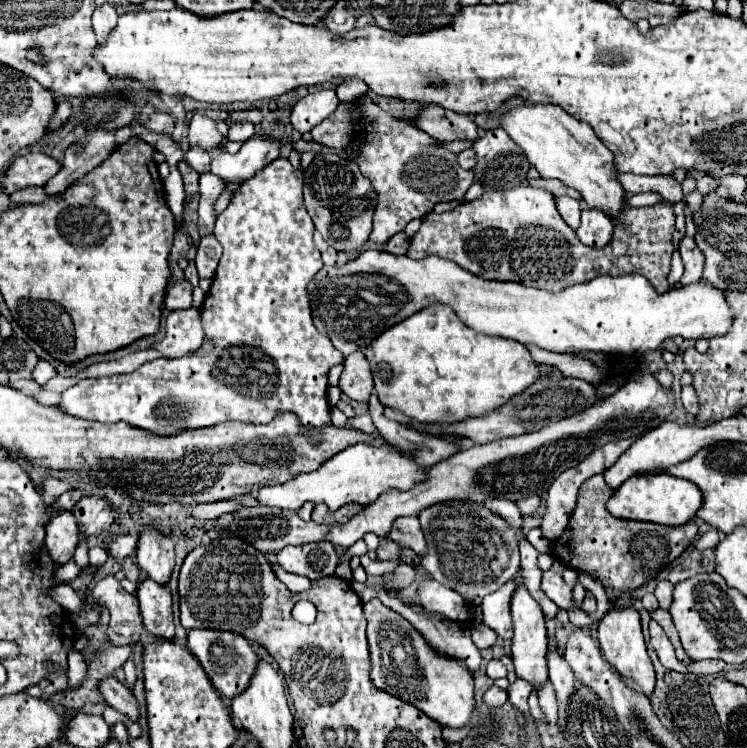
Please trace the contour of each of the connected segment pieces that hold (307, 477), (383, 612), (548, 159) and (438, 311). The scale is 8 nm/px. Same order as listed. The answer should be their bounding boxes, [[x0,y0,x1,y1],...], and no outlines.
[[255,436,425,512],[363,600,473,728],[485,104,625,216],[365,304,541,424]]

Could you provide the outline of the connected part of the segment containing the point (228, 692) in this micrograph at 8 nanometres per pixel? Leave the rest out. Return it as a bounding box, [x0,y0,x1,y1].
[187,628,257,698]

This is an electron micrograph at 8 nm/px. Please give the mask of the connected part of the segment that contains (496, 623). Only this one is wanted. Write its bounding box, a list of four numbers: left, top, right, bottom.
[481,580,515,640]

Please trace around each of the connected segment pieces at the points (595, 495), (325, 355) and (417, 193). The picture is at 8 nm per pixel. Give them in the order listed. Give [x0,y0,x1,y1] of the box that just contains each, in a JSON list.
[[561,474,697,602],[59,158,343,434],[355,96,473,244]]

